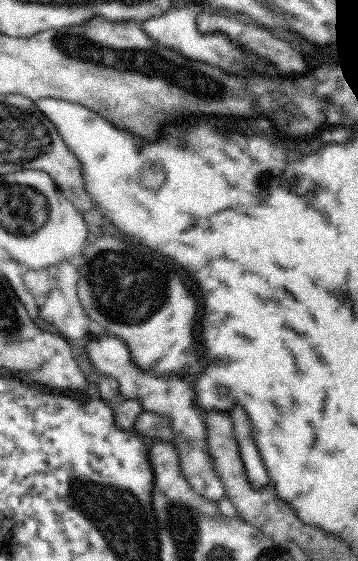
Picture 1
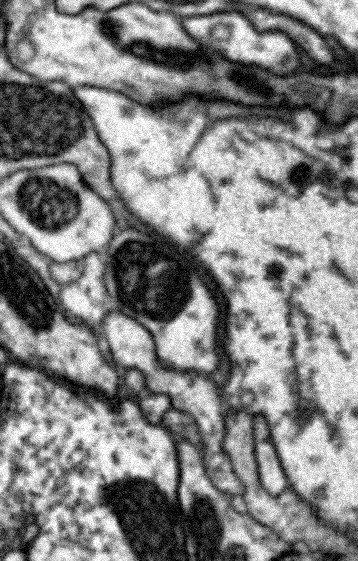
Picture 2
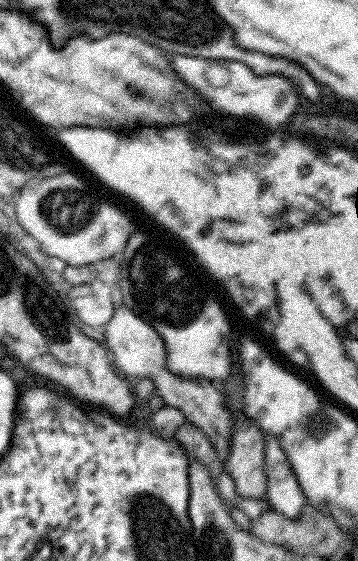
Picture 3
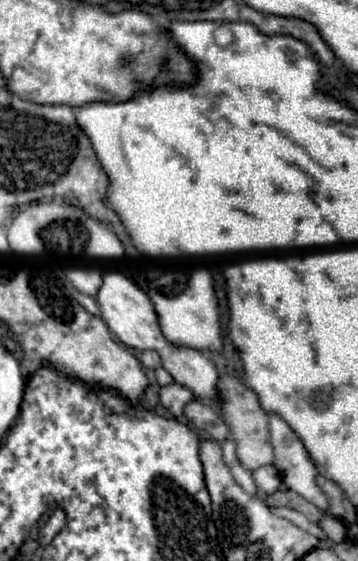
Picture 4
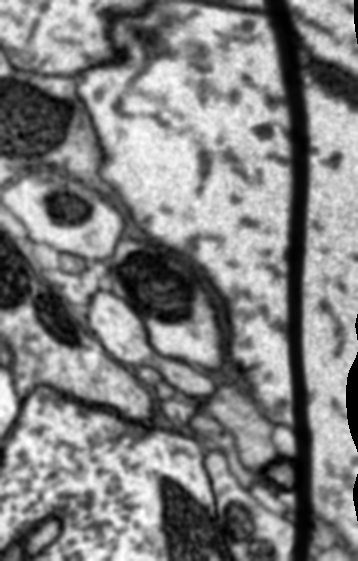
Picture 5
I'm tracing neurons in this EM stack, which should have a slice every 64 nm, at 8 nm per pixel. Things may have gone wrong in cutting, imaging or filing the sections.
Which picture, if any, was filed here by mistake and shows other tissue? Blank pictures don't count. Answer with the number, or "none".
none

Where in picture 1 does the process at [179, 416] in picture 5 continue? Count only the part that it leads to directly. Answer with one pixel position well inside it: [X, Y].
[125, 413]

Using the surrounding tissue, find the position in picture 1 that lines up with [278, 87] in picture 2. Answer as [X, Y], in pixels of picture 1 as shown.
[230, 87]

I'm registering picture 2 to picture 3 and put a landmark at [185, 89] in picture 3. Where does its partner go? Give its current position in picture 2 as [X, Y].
[191, 47]

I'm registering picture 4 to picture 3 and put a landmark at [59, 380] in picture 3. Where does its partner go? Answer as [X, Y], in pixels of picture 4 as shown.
[62, 354]

